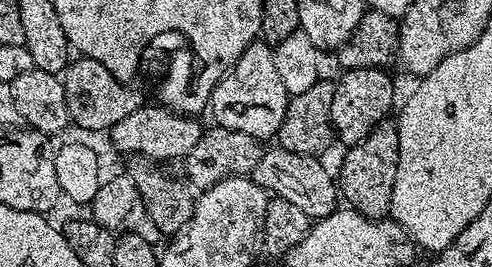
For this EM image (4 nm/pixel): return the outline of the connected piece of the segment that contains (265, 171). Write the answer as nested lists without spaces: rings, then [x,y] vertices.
[[[280,148],[266,149],[262,153],[259,164],[255,164],[251,175],[254,182],[261,183],[266,191],[272,192],[285,201],[295,204],[305,212],[310,220],[325,218],[339,206],[339,182],[329,175],[327,167],[321,163],[320,157],[299,152],[287,152]]]

